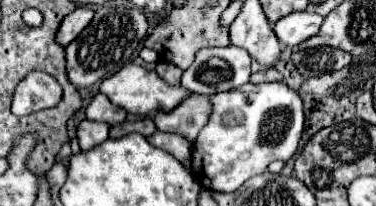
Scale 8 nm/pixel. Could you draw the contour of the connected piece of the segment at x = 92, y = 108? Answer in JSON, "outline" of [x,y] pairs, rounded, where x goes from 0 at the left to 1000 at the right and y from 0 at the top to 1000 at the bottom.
{"outline":[[[255,456],[229,524],[229,573],[234,583],[266,583],[266,592],[303,612],[303,602],[319,602],[335,583],[335,534],[314,524],[309,505],[293,505],[293,485],[282,466]]]}

